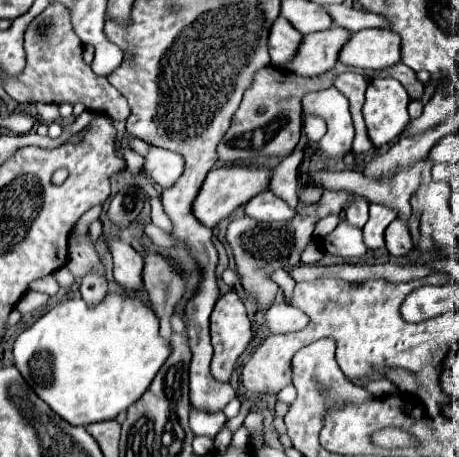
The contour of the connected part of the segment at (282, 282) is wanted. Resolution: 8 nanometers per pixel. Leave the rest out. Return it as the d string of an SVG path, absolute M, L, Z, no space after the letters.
M279 269L275 271L271 275L271 279L281 288L285 296L285 301L289 303L290 297L292 296L292 291L294 289L294 285L296 283L294 279L292 279L289 273L286 272L284 269Z

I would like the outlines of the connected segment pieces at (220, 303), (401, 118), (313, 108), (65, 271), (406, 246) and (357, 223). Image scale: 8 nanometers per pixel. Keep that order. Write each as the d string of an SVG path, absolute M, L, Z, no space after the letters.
M226 293L216 301L212 317L210 317L210 335L212 335L212 347L214 347L210 373L218 383L228 383L232 377L234 363L236 363L238 355L244 353L244 349L252 341L252 323L248 319L248 311L246 311L244 301L236 293Z
M376 77L370 81L362 113L368 137L374 147L390 145L396 137L402 135L402 131L410 123L408 103L410 97L396 79Z
M336 89L308 93L302 100L303 111L326 119L328 131L318 141L324 159L340 159L352 149L354 127L348 111L348 99Z
M63 266L59 270L55 271L54 277L56 277L56 281L58 281L58 285L60 285L61 288L68 289L74 283L74 276L66 266Z
M402 219L392 221L386 229L386 249L390 251L390 255L404 257L412 251L412 247L414 247L414 243L412 243L406 221L402 221Z
M354 199L350 207L346 207L346 221L354 227L364 227L368 221L368 205L366 199Z

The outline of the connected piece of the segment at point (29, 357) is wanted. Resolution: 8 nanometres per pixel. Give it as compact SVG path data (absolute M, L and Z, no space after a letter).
M112 291L94 307L88 307L84 299L66 299L20 333L14 343L14 367L32 383L36 395L64 421L88 425L116 419L120 411L126 411L142 397L170 355L170 341L162 339L158 329L160 319L154 309L130 293Z

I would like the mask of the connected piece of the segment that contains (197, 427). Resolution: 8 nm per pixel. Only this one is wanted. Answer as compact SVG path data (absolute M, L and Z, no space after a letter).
M192 411L190 413L190 427L194 435L204 435L204 437L216 437L218 431L224 427L226 417L222 411L218 413L200 413Z

